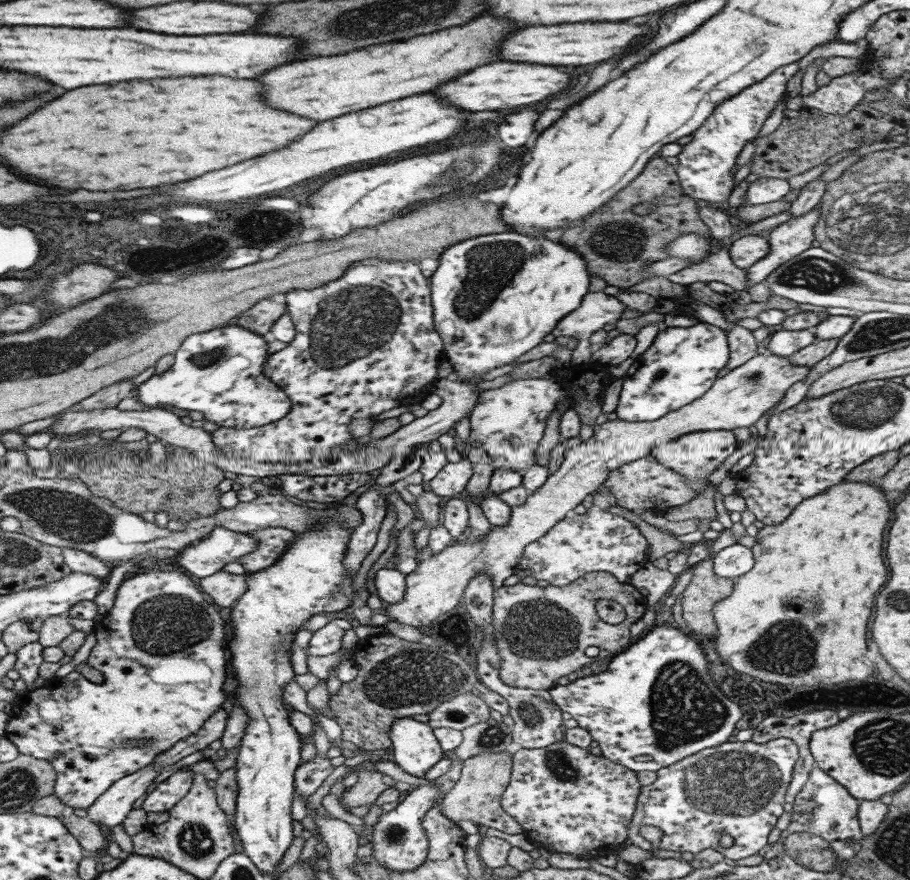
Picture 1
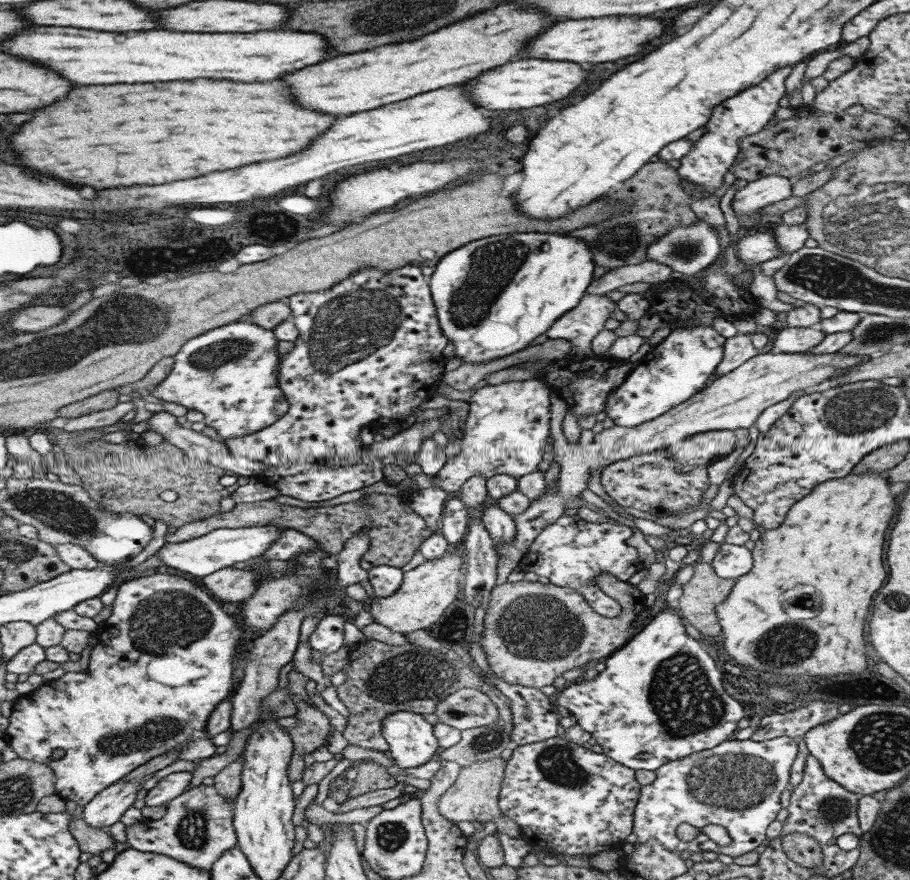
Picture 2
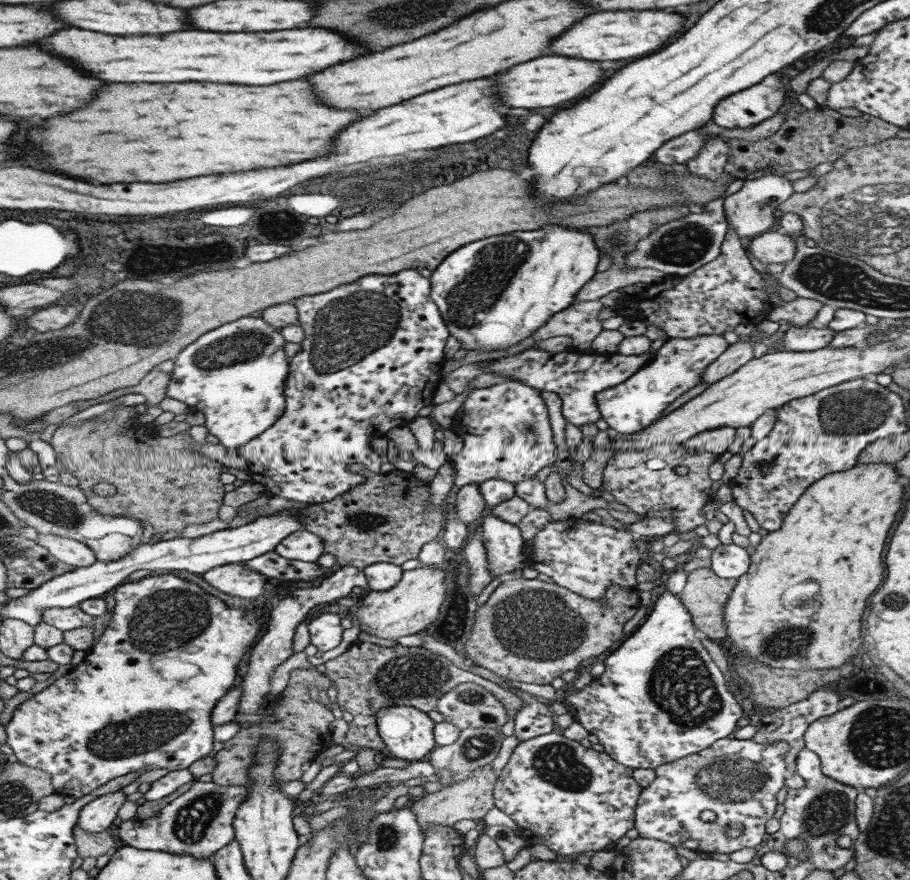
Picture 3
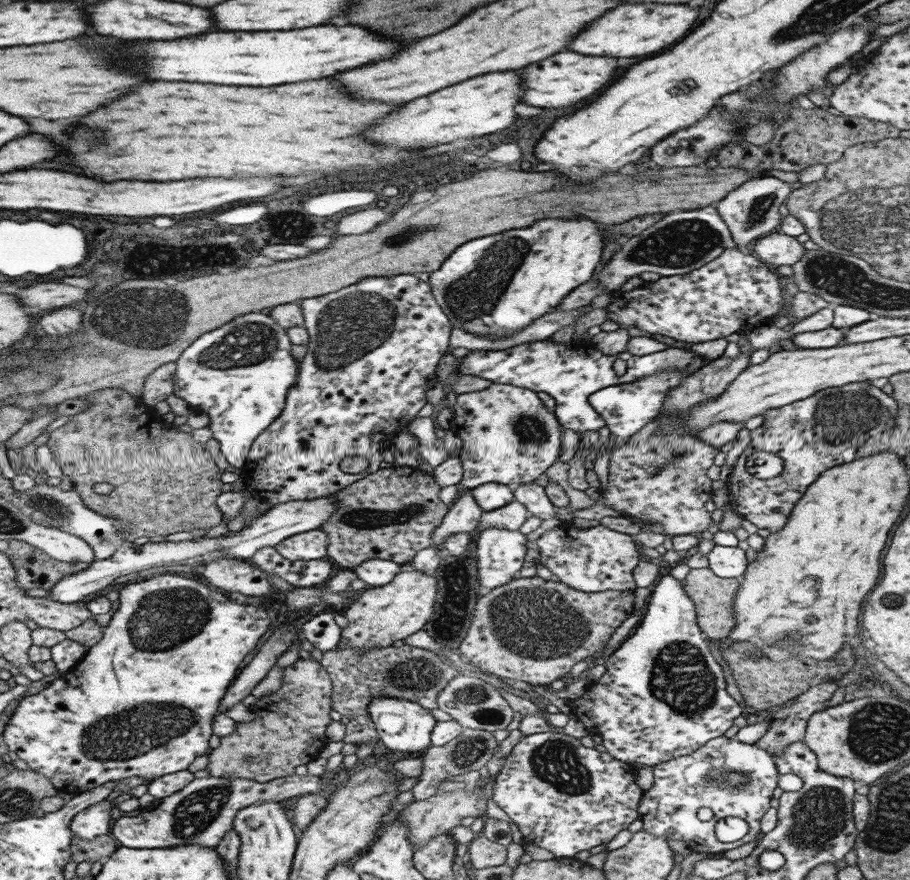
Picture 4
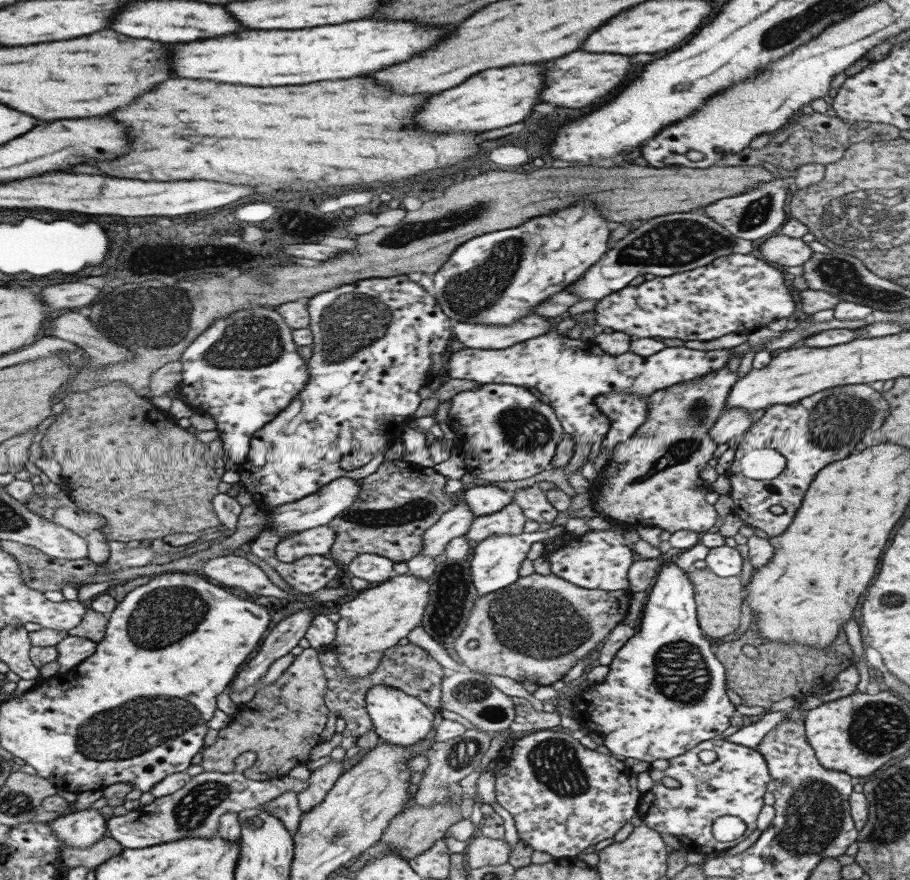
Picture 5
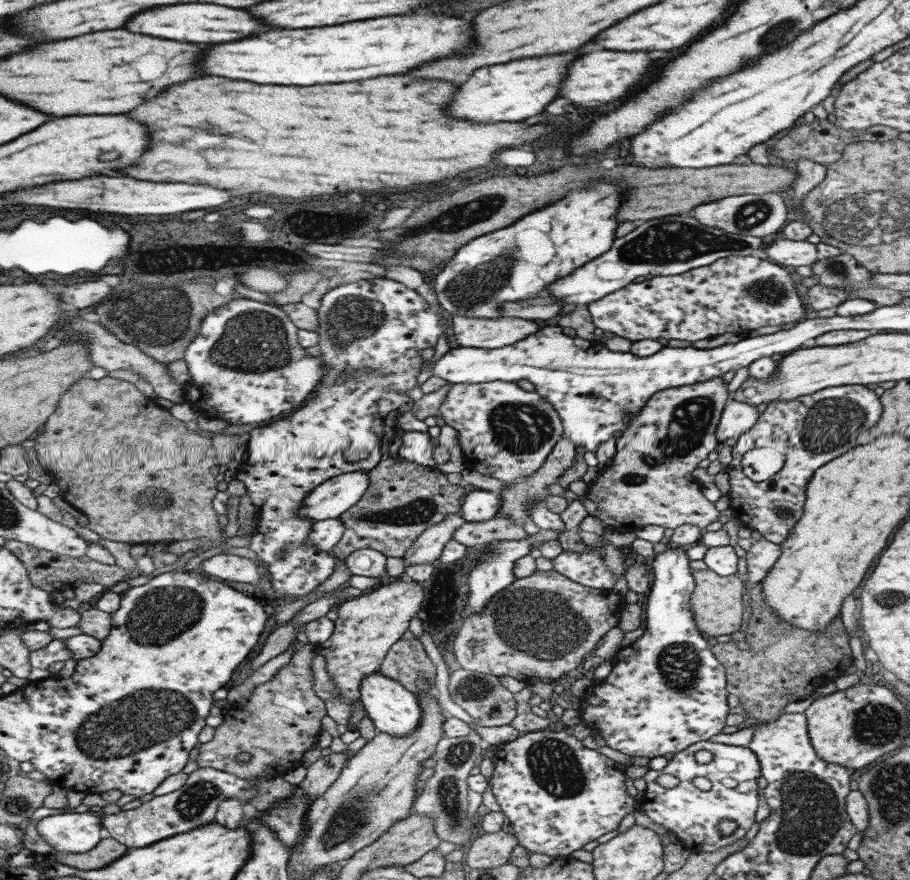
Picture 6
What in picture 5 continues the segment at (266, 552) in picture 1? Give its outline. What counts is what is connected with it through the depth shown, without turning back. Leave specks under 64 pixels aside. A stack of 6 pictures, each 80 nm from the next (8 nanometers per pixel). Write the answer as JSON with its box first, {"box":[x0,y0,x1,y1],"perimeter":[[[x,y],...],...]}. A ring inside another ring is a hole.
{"box":[273,525,336,563],"perimeter":[[[329,525],[316,526],[285,536],[275,546],[273,558],[289,563],[305,556],[323,556],[329,553],[336,532]]]}

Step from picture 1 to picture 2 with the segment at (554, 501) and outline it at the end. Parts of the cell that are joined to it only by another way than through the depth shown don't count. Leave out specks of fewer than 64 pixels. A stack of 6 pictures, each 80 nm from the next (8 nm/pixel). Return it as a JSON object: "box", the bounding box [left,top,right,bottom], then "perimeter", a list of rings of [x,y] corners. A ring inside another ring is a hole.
{"box":[365,352,867,635],"perimeter":[[[759,352],[758,355],[749,358],[731,372],[717,377],[709,385],[705,386],[705,389],[696,392],[690,399],[670,408],[656,419],[631,428],[617,426],[616,424],[609,429],[603,428],[594,435],[591,443],[585,446],[580,446],[578,442],[567,443],[565,438],[561,436],[561,417],[562,413],[566,412],[566,404],[556,391],[551,391],[549,393],[549,432],[552,440],[555,440],[550,448],[552,460],[559,465],[556,486],[554,488],[546,486],[544,494],[535,500],[531,500],[523,512],[512,517],[516,528],[513,543],[493,545],[495,558],[497,558],[495,584],[501,586],[506,582],[507,576],[523,559],[535,536],[562,515],[562,510],[572,498],[579,497],[581,491],[587,489],[586,482],[593,469],[600,468],[602,470],[604,466],[616,460],[661,451],[669,444],[677,443],[700,432],[733,431],[736,428],[749,428],[767,406],[789,398],[789,395],[793,394],[793,392],[805,391],[812,386],[818,386],[822,382],[826,382],[826,380],[836,378],[836,376],[844,374],[848,368],[859,364],[864,359],[867,358],[862,356],[837,356],[835,352],[825,355],[819,354],[819,356],[809,356],[809,354],[801,353],[764,354]],[[459,546],[458,550],[445,552],[441,559],[427,559],[423,564],[416,568],[407,570],[402,574],[400,588],[397,588],[393,594],[383,597],[374,597],[365,600],[368,611],[373,618],[373,623],[380,624],[385,628],[399,632],[405,635],[413,630],[427,628],[431,622],[436,622],[444,610],[456,599],[457,592],[460,591],[459,584],[465,576],[465,550]]]}

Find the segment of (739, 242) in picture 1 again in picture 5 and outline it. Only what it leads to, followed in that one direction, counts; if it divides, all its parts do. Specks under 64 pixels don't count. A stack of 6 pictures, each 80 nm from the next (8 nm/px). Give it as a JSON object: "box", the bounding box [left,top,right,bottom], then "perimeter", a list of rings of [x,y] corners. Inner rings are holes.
{"box":[755,235,813,268],"perimeter":[[[771,235],[755,251],[755,254],[764,261],[775,262],[785,268],[802,266],[813,253],[807,243],[801,239],[789,238],[785,235]]]}

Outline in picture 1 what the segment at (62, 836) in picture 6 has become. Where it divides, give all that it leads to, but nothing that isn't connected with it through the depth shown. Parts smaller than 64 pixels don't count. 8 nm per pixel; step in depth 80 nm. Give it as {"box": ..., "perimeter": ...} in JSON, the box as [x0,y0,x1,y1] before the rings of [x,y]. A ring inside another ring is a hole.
{"box":[86,766,163,829],"perimeter":[[[144,766],[139,770],[123,776],[115,782],[101,795],[95,798],[94,803],[86,808],[86,818],[102,827],[102,829],[122,825],[123,819],[127,816],[127,812],[133,808],[133,802],[145,792],[145,788],[152,783],[152,779],[157,776],[157,771],[163,766]]]}

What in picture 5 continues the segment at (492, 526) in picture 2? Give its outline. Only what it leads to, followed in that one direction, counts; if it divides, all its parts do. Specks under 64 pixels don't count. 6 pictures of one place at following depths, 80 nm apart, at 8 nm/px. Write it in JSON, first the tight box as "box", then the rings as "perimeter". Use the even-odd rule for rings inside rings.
{"box":[471,526,564,597],"perimeter":[[[564,526],[550,527],[545,531],[535,531],[530,533],[521,532],[517,535],[502,534],[497,536],[492,534],[483,540],[480,540],[473,548],[473,558],[471,558],[471,583],[475,587],[478,597],[489,592],[506,588],[509,584],[513,584],[518,580],[518,570],[521,562],[526,559],[526,554],[533,544],[541,544],[542,540],[548,540],[553,536],[557,536],[564,531]]]}

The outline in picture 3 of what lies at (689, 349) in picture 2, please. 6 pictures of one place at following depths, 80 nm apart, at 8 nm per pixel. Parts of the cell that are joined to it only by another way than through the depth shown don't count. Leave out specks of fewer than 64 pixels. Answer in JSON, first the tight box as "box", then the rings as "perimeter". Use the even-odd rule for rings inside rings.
{"box":[594,334,727,434],"perimeter":[[[700,334],[693,338],[667,337],[643,368],[622,383],[595,393],[594,401],[600,418],[618,434],[641,430],[651,424],[670,402],[698,384],[705,367],[715,362],[727,347],[722,335],[717,334]]]}

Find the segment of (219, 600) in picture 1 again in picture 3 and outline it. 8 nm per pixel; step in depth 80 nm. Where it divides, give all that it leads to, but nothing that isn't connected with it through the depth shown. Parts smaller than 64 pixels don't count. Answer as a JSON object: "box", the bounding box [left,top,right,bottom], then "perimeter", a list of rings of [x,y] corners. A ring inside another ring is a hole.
{"box":[201,563,266,599],"perimeter":[[[243,563],[211,567],[201,578],[223,594],[247,599],[262,595],[266,581],[261,574],[251,571]]]}

